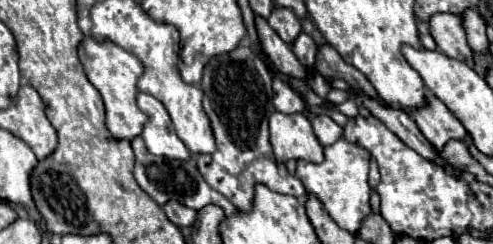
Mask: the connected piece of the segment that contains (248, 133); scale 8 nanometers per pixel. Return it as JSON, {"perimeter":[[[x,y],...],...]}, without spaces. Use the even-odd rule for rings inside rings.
{"perimeter":[[[240,45],[230,53],[214,57],[200,83],[204,91],[204,111],[210,117],[218,151],[212,155],[198,155],[198,171],[212,189],[222,193],[236,205],[238,211],[250,211],[254,203],[254,187],[262,183],[272,191],[304,197],[306,189],[298,177],[280,173],[272,147],[268,141],[268,117],[274,111],[272,105],[272,73],[250,51],[248,45]]]}

